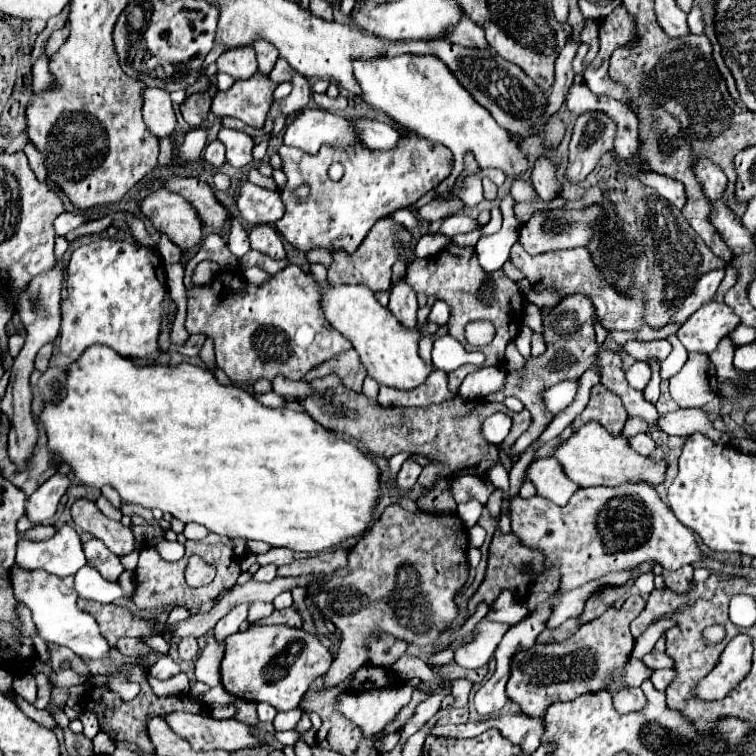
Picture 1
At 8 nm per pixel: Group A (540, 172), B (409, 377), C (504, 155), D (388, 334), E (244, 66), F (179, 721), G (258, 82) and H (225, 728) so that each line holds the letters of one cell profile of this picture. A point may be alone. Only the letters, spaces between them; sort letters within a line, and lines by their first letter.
A
B D
C
E
F H
G

